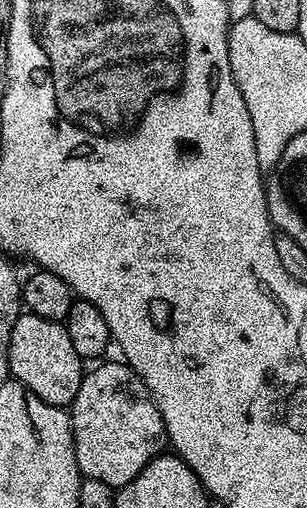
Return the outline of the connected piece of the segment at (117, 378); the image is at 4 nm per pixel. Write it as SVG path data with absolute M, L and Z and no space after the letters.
M119 359L108 360L89 367L78 386L78 394L70 405L72 433L74 434L74 454L78 458L78 470L85 480L98 478L98 482L106 482L114 490L124 488L155 456L161 455L168 444L166 426L162 422L162 414L142 378L133 368Z

